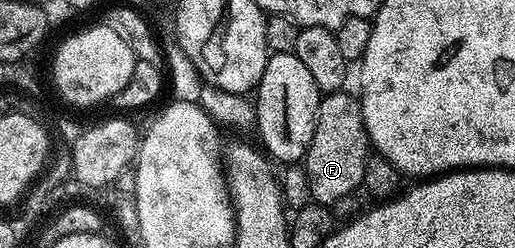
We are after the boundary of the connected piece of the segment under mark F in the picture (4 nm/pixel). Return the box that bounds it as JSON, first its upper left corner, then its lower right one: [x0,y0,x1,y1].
[302,92,370,207]

